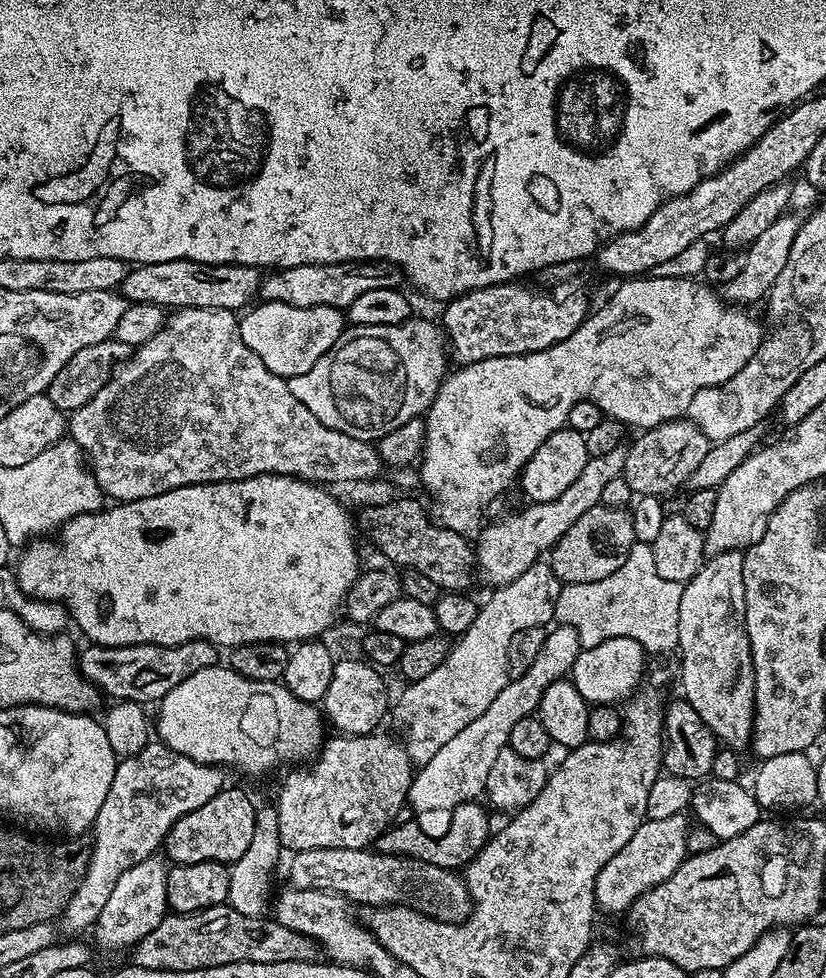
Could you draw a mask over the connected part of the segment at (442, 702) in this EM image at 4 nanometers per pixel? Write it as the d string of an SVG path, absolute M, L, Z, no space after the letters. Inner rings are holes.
M546 562L532 564L514 582L503 584L486 602L477 609L474 623L464 636L449 649L448 656L435 667L425 678L411 681L392 706L392 714L402 724L406 732L404 739L405 752L409 760L420 767L438 754L470 722L484 714L494 699L508 685L508 647L514 634L521 630L545 627L554 619L554 608L557 606L558 594L561 590L560 580L552 572L551 565Z

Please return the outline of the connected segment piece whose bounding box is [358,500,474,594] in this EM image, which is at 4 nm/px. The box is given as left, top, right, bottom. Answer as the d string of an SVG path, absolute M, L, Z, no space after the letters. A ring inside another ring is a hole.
M392 500L389 504L372 504L358 516L358 528L388 560L401 564L401 569L430 578L444 592L467 593L468 568L474 564L474 548L455 533L451 526L441 527L416 500Z

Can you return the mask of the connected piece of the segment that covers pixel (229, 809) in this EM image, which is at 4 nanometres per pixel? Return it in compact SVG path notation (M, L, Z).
M225 787L206 806L190 810L166 834L162 852L173 865L197 864L198 862L218 862L231 866L245 853L254 833L257 805L240 788Z

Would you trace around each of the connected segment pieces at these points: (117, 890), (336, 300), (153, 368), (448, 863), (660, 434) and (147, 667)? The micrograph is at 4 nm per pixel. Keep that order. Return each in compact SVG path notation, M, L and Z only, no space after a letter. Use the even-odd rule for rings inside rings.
M153 854L130 866L130 870L112 884L110 898L106 898L106 906L102 906L102 914L94 925L96 940L104 948L131 949L162 922L168 911L168 868L159 855Z
M362 260L351 264L303 264L269 271L260 281L258 296L264 302L282 302L303 308L326 306L347 310L350 302L354 302L354 298L359 298L361 294L366 294L366 290L400 288L401 284L400 269L384 260Z
M177 308L164 321L164 327L158 330L153 337L133 351L132 355L118 364L112 371L112 377L83 404L81 408L71 413L66 420L67 435L83 452L85 461L92 469L92 477L98 482L105 497L116 502L141 500L158 494L166 494L182 486L195 484L213 484L223 480L245 480L255 476L295 476L297 480L307 480L321 486L332 484L352 484L355 480L372 480L382 471L380 454L375 443L359 440L350 434L342 434L338 430L328 428L294 394L290 394L285 377L274 374L269 370L258 354L242 342L240 321L236 312L227 312L224 308Z
M469 802L453 808L450 813L452 821L449 822L448 829L440 837L423 832L416 824L393 823L385 828L384 833L377 838L374 845L375 851L385 852L391 856L405 856L411 860L426 862L439 868L463 869L484 849L484 844L490 835L488 816L484 813L485 805L481 804L480 802Z
M687 418L662 423L643 431L639 436L633 445L627 447L628 456L621 472L621 477L636 496L663 498L679 491L711 448L710 441Z
M191 640L182 642L174 646L162 646L161 644L131 644L130 646L102 646L101 644L89 643L88 648L81 647L78 652L78 670L85 676L91 684L98 689L105 697L113 696L113 701L128 701L130 703L148 706L153 702L159 702L164 699L178 682L190 678L190 674L198 674L198 670L206 670L217 663L216 652L217 645L209 640Z

